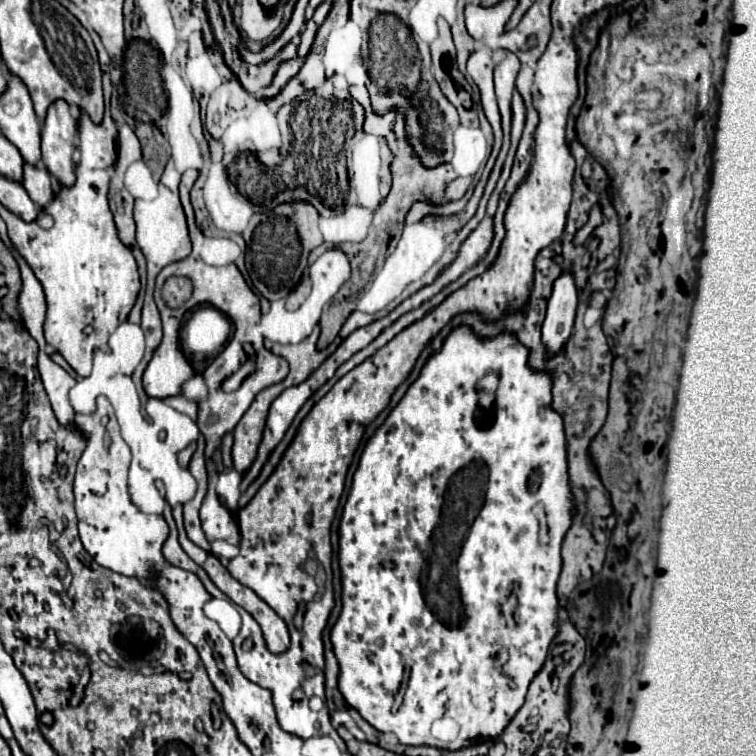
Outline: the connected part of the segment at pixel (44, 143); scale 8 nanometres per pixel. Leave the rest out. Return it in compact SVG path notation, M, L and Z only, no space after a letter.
M57 100L47 110L47 118L41 130L41 150L43 164L51 176L65 188L75 184L75 140L77 140L77 124L69 112L67 102Z

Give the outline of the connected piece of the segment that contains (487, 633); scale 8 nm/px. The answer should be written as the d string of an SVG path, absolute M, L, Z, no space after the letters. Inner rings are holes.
M461 324L461 326L453 328L449 332L449 336L445 338L441 350L427 358L419 378L409 386L409 390L405 392L401 402L391 410L391 414L385 418L385 422L377 428L377 432L365 444L363 454L359 458L357 472L353 474L353 484L351 484L351 490L347 494L347 502L343 506L345 516L341 514L341 522L339 522L341 614L339 614L339 620L335 622L335 626L331 628L331 634L329 634L331 644L333 644L333 652L335 652L337 662L339 662L339 690L343 694L343 698L347 700L347 704L353 706L373 728L377 728L379 732L393 732L399 738L399 742L407 744L407 746L433 746L433 748L455 752L455 750L475 746L475 744L481 744L487 740L497 740L503 734L503 730L511 724L511 720L515 718L519 708L525 704L527 690L529 690L533 678L543 670L551 642L559 632L559 626L557 626L557 606L559 606L557 604L557 580L559 580L559 574L563 568L561 546L563 546L567 530L573 526L573 518L575 518L577 510L575 510L573 488L571 488L569 472L567 472L567 440L565 440L565 432L563 432L563 418L551 406L551 402L553 402L553 396L551 396L553 374L547 370L531 368L529 354L531 354L531 350L527 346L523 346L515 334L503 332L495 338L481 340L481 336L477 336L469 324ZM487 370L495 370L499 374L499 386L493 392L487 392L481 388L481 380L483 380L483 374ZM533 468L539 468L539 472L541 472L541 482L539 482L539 488L535 492L531 492L527 488L527 478L529 478ZM539 504L543 506L543 510L547 514L547 524L549 524L549 544L545 544L545 546L539 544L539 520L535 516L535 506L539 506ZM511 596L517 598L517 602L513 606L513 624L507 622L505 612L503 612L503 608L511 600ZM465 614L469 614L469 622L465 622L465 626L461 626L461 630L445 630L445 626L457 628ZM501 650L507 650L507 662L503 666L497 662L497 656ZM407 670L409 670L407 688L405 688L401 704L395 708L395 698L401 690L401 684L405 680Z

